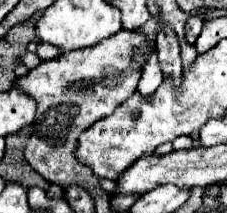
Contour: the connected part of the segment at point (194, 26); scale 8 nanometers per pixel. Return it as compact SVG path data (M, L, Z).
M190 16L188 18L188 22L186 22L186 40L190 44L195 44L202 26L204 26L204 18L200 18L200 16Z

